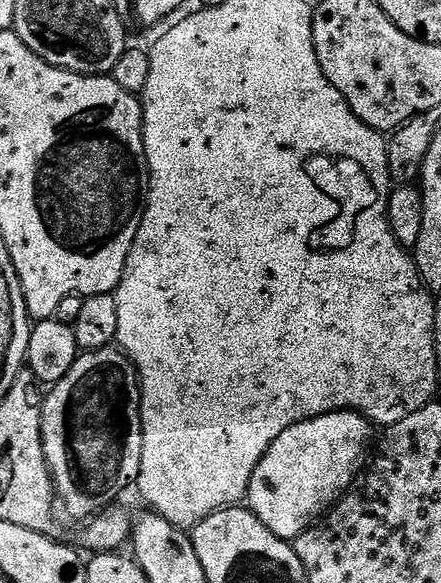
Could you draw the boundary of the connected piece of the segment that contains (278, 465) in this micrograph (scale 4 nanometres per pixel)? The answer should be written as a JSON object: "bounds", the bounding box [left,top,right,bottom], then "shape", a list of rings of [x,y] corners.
{"bounds":[246,412,374,541],"shape":[[[331,412],[313,420],[298,422],[290,426],[290,430],[282,430],[282,434],[274,438],[270,450],[266,450],[262,462],[254,466],[246,497],[248,511],[253,512],[258,522],[262,522],[262,526],[266,526],[266,530],[270,530],[278,538],[295,541],[296,537],[317,523],[352,487],[369,459],[370,449],[374,444],[372,431],[374,428],[370,421],[357,412]]]}

